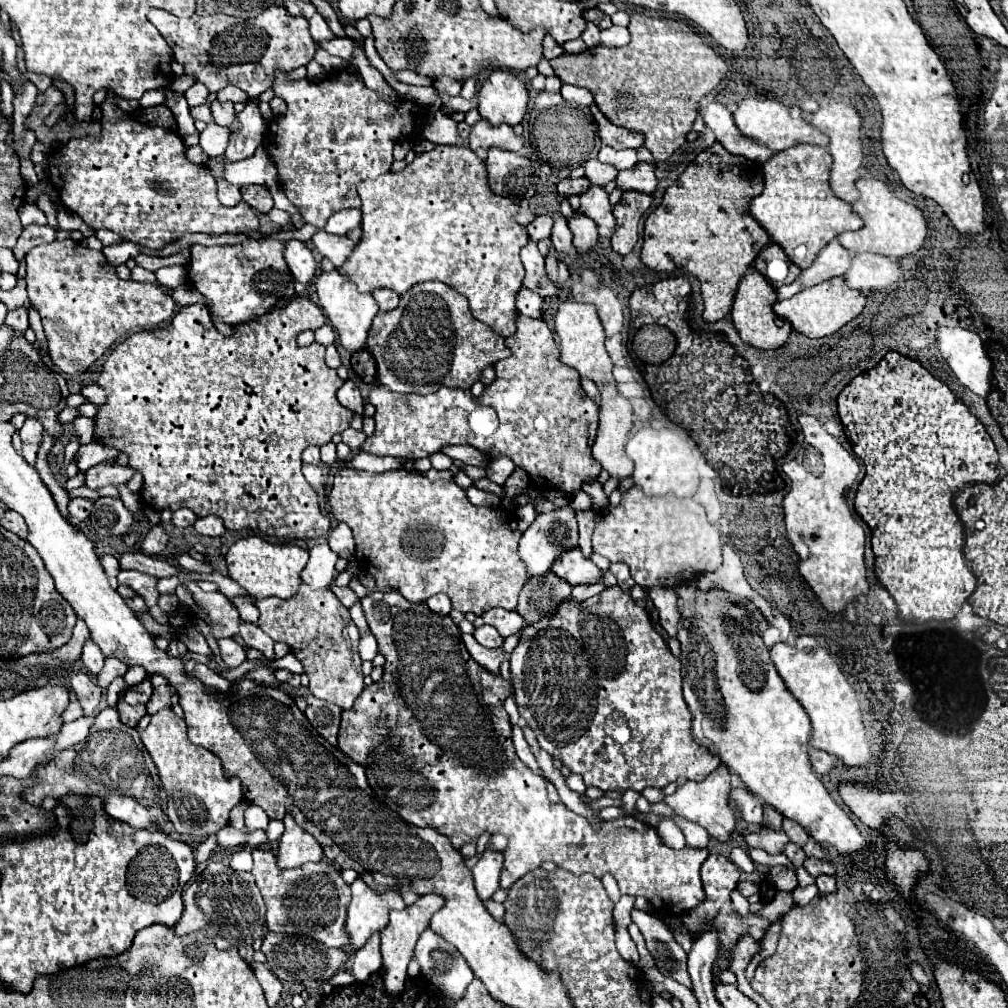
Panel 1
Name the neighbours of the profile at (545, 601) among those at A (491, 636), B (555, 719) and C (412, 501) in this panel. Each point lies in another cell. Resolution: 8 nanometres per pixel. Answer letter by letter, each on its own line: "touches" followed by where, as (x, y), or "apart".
A: apart
B: touches (547, 616)
C: touches (520, 593)

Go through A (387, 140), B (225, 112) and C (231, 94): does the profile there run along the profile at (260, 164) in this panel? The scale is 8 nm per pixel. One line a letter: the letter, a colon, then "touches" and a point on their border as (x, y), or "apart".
A: touches (272, 162)
B: apart
C: apart

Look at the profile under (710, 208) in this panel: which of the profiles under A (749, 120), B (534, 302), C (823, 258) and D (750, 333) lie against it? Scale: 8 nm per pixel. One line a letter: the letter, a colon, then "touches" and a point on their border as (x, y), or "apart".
A: apart
B: apart
C: apart
D: touches (736, 290)

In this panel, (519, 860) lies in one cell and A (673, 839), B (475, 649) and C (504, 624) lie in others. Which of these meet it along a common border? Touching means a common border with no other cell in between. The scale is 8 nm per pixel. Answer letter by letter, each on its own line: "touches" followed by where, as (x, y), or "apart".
A: touches (667, 844)
B: touches (475, 660)
C: apart

